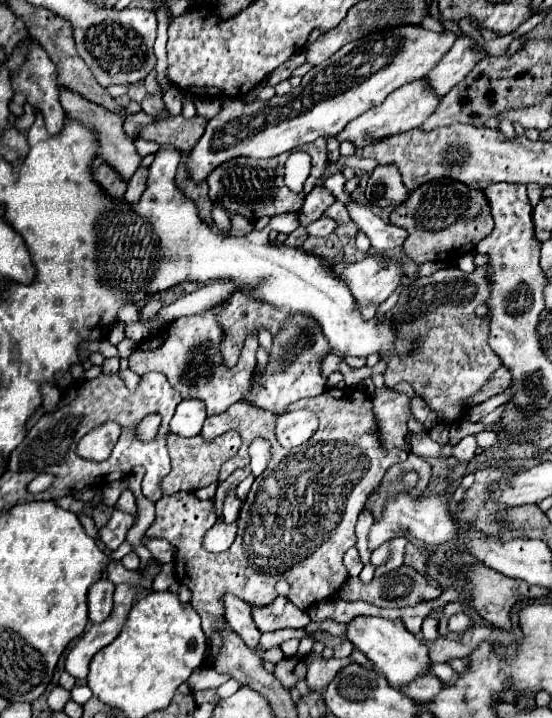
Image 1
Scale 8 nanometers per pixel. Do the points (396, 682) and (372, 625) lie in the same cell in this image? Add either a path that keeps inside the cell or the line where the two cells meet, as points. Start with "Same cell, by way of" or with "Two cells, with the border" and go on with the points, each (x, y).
Same cell, by way of (392, 659), (378, 637)

